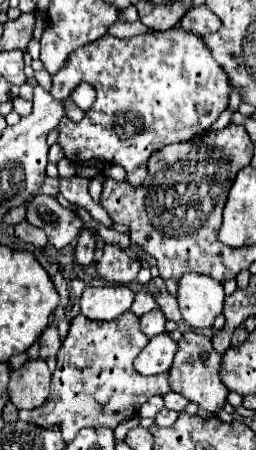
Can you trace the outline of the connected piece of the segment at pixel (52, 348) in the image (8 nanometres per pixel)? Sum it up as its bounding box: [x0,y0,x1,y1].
[38,324,60,360]

